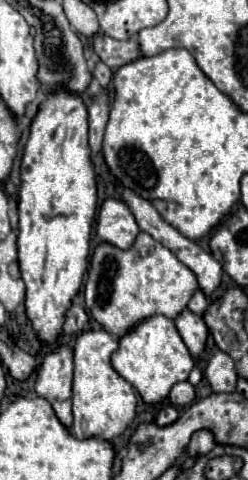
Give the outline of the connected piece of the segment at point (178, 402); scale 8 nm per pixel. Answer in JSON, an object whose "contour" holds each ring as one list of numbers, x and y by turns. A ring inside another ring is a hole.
{"contour":[[181,381,181,383,175,383,173,389,169,391,169,401,175,405,175,407,183,407,187,403,191,403,195,399,195,389,189,381]]}

